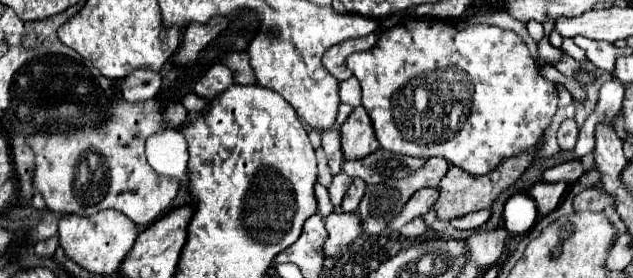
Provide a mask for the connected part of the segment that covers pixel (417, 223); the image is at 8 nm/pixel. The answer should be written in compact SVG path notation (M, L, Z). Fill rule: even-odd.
M418 217L418 219L410 221L406 227L402 227L402 229L400 229L400 235L402 235L406 241L416 241L418 237L422 237L424 231L426 231L426 225L424 225L422 217Z

